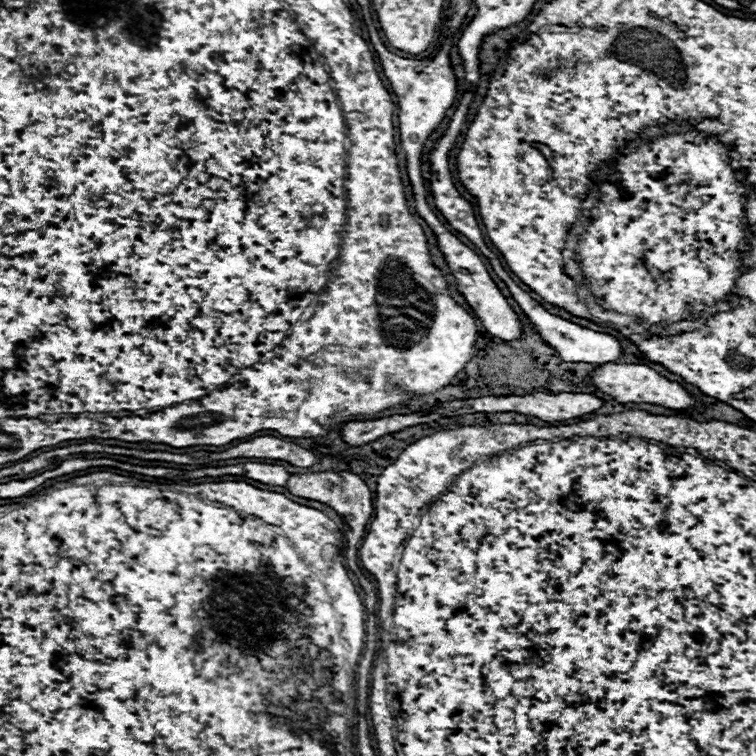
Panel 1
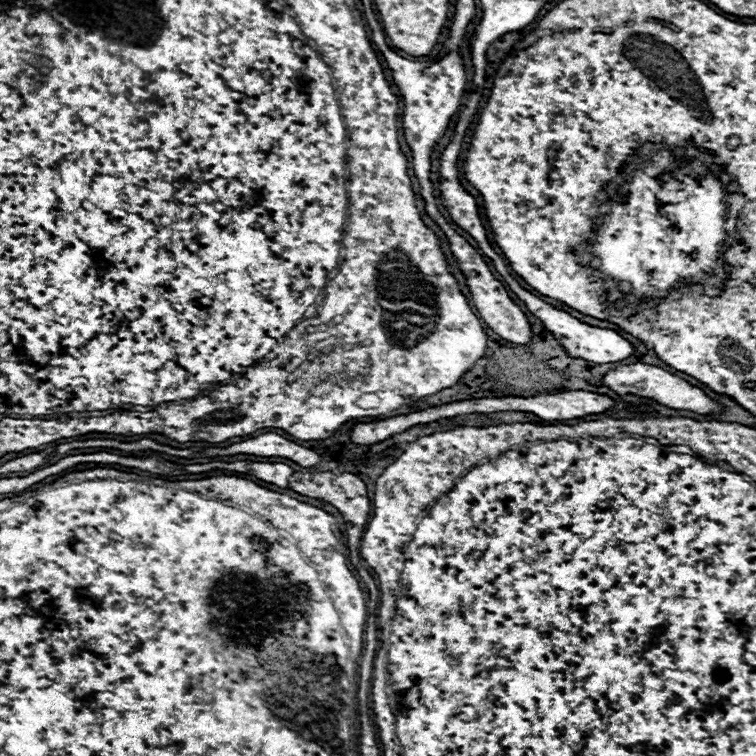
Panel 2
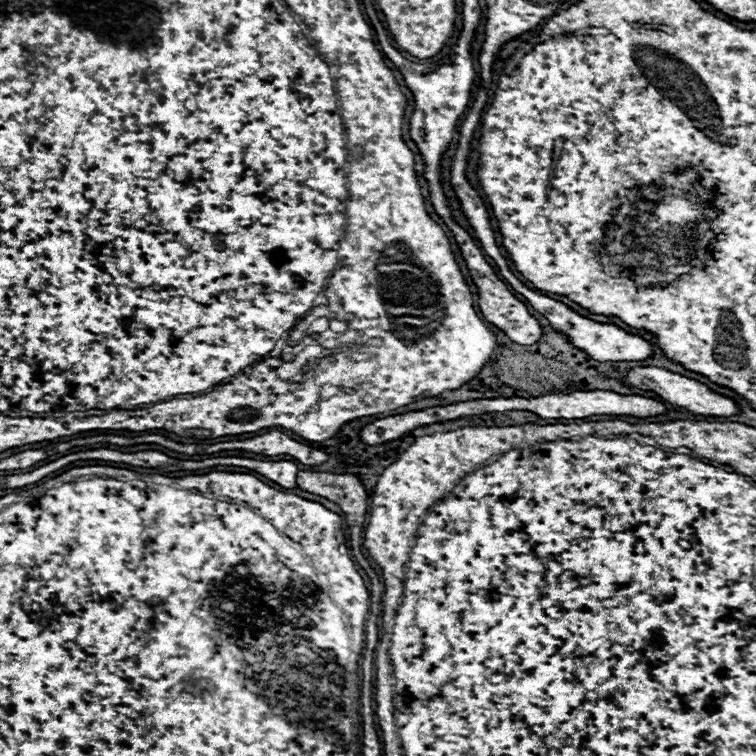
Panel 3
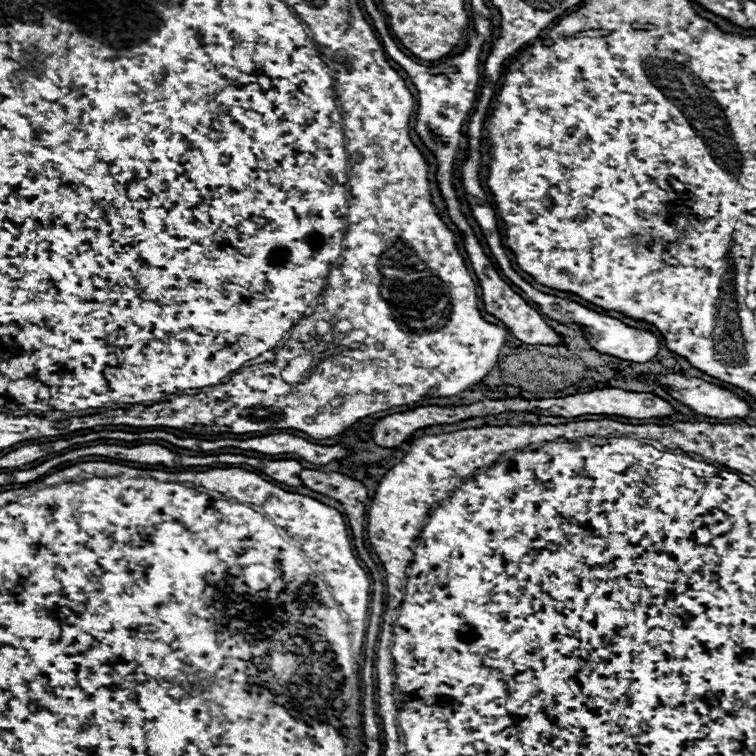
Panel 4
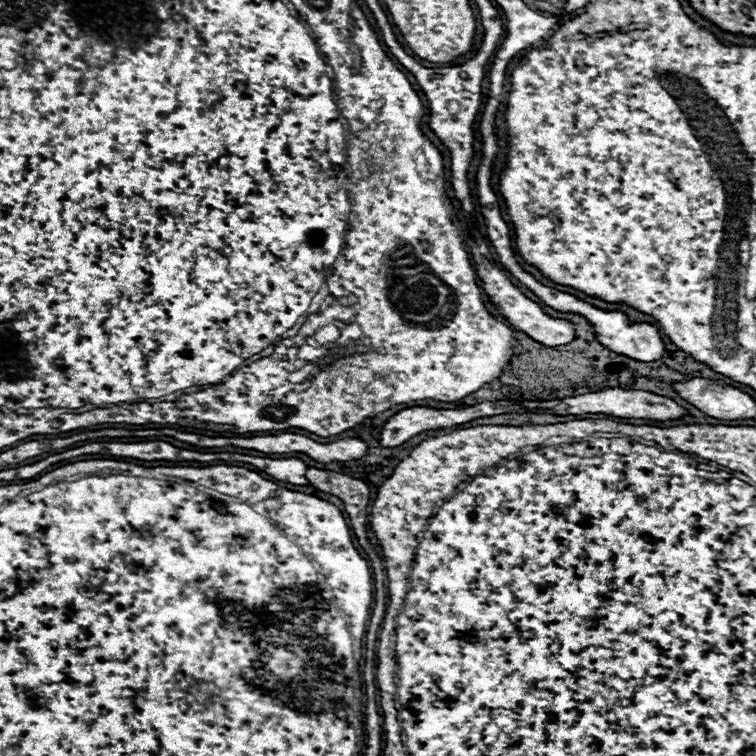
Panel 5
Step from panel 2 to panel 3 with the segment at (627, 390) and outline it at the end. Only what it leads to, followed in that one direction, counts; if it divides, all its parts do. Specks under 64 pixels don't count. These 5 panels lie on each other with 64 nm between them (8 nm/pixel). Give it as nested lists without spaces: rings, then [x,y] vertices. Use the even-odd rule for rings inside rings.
[[[636,368],[636,370],[630,370],[624,380],[634,388],[652,390],[652,392],[658,394],[660,400],[664,400],[668,404],[682,406],[682,408],[686,408],[694,414],[702,414],[702,416],[734,416],[734,414],[740,414],[740,408],[732,398],[710,390],[706,384],[702,384],[694,378],[686,378],[686,376],[680,376],[680,374],[668,372],[664,368]]]

